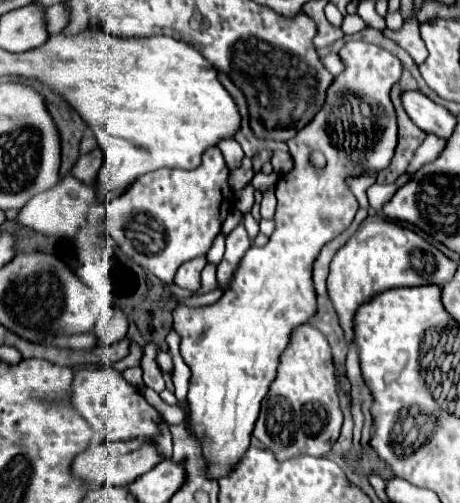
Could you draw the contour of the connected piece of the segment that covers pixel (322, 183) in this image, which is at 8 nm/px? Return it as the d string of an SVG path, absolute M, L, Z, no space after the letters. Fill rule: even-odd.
M347 41L339 51L339 57L345 65L343 73L333 79L323 109L297 133L289 139L289 151L293 157L293 169L283 175L275 185L277 211L275 211L275 231L269 237L265 247L252 245L247 255L241 259L239 269L235 271L231 289L223 297L205 307L185 307L179 305L173 311L173 327L181 335L181 357L191 369L189 379L189 403L191 403L191 431L199 437L203 453L209 459L209 477L223 477L231 467L243 457L249 447L249 439L259 417L261 401L265 399L269 385L277 377L277 365L281 351L287 349L293 331L299 325L309 323L317 315L317 293L313 287L313 261L325 243L341 235L353 221L359 205L355 195L347 189L345 179L349 175L361 175L363 171L379 173L385 169L397 147L397 115L391 103L389 91L401 79L403 65L401 61L371 43L365 41ZM321 151L327 159L325 167L317 169L311 165L311 153Z

